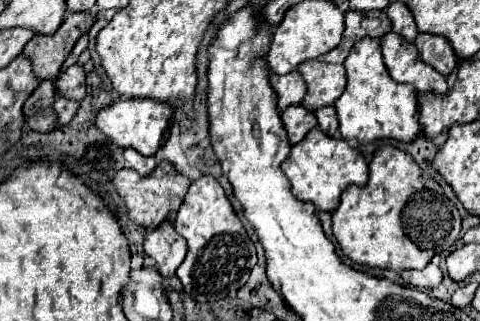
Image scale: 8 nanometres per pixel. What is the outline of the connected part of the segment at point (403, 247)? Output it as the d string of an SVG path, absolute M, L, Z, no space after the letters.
M383 145L373 155L367 185L349 187L343 193L341 205L333 213L331 231L343 255L349 257L353 263L391 271L421 269L401 271L401 277L407 285L431 289L443 281L443 273L437 265L429 261L437 253L449 251L455 245L461 231L461 217L457 207L451 201L443 199L441 185L425 175L411 155L391 145Z

